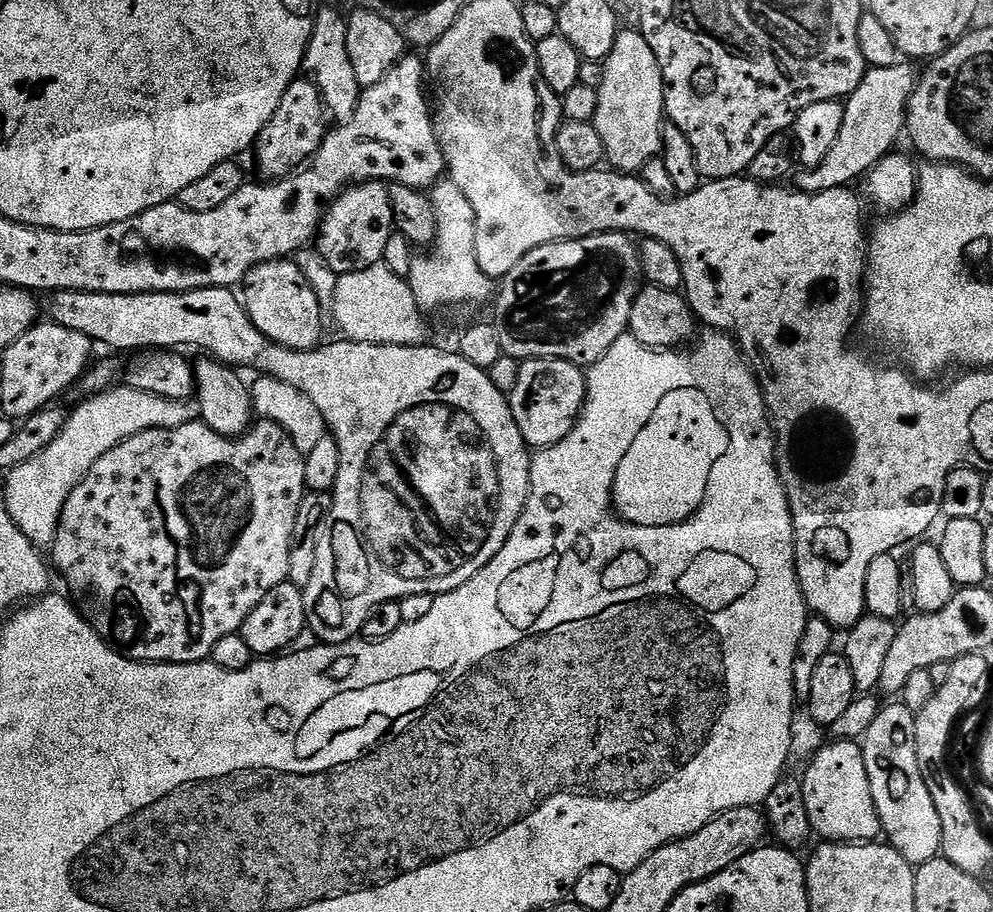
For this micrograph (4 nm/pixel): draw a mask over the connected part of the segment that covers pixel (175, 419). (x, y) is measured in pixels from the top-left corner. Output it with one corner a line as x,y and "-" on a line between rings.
127,386
110,388
107,392
99,392
97,396
89,396
79,402
80,406
65,419
58,438
42,454
24,462
5,477
2,498
7,504
7,512
33,547
41,552
51,549
66,498
90,467
98,462
98,458
114,450
114,446
126,442
126,438
134,438
134,434
155,428
186,426
194,420
193,409
191,412
185,401
158,398
158,394

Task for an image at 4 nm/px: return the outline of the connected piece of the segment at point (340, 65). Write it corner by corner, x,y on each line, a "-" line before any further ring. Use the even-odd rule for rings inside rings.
321,7
316,13
314,30
310,34
310,42
306,46
304,55
303,71
320,92
329,117
336,122
349,120
351,116
356,115
356,107
362,91
354,74
354,65
350,63
350,50
346,46
347,29
348,16
345,13
340,13
336,8

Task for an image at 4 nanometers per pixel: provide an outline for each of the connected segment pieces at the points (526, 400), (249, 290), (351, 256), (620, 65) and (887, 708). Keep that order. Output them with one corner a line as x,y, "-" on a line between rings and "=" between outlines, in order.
565,360
523,361
518,374
518,386
514,386
510,403
514,422
518,422
518,430
529,449
552,448
562,442
584,409
587,393
588,378
581,365
=
295,259
271,260
252,268
242,281
242,303
250,322
266,338
290,350
310,352
321,347
324,336
324,316
314,286
306,282
306,274
=
379,180
353,184
328,205
328,211
320,221
314,248
337,276
354,274
383,261
386,242
390,242
395,226
394,210
390,210
388,184
=
622,30
616,35
614,50
603,61
604,77
598,92
595,125
602,137
607,163
621,174
636,174
646,162
660,154
662,130
665,126
664,79
650,50
650,42
638,30
=
902,702
885,703
870,730
866,730
862,747
874,806
887,843
914,866
937,859
942,852
942,822
938,818
934,798
930,798
930,790
922,778
922,769
918,766
916,713

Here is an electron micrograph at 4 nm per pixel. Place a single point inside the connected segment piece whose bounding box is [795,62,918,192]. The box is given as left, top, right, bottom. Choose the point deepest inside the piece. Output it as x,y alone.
875,115

